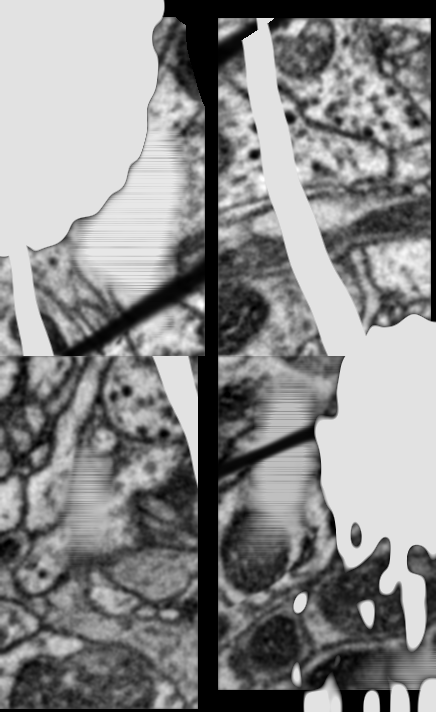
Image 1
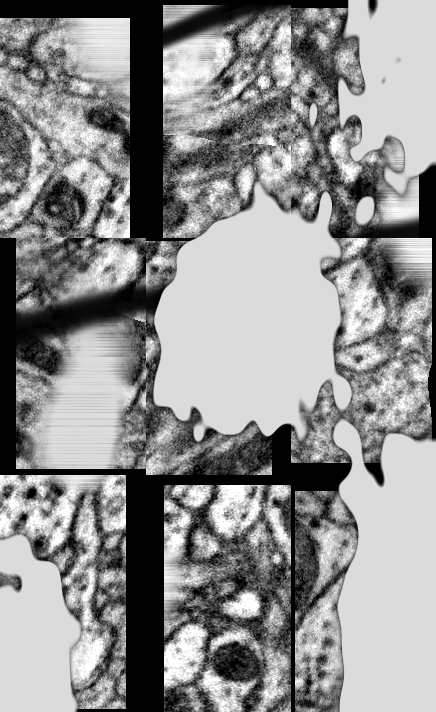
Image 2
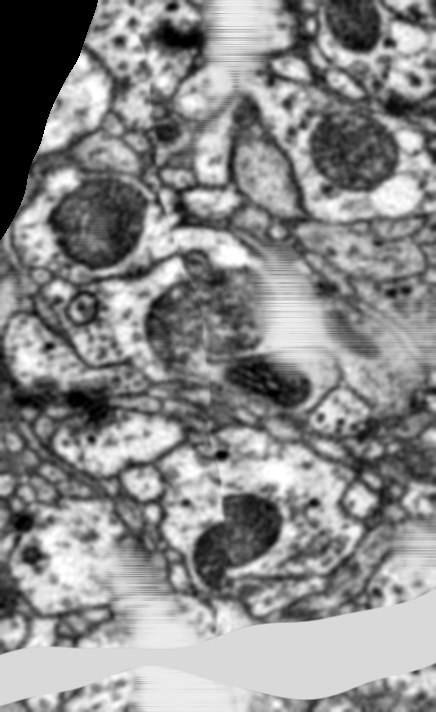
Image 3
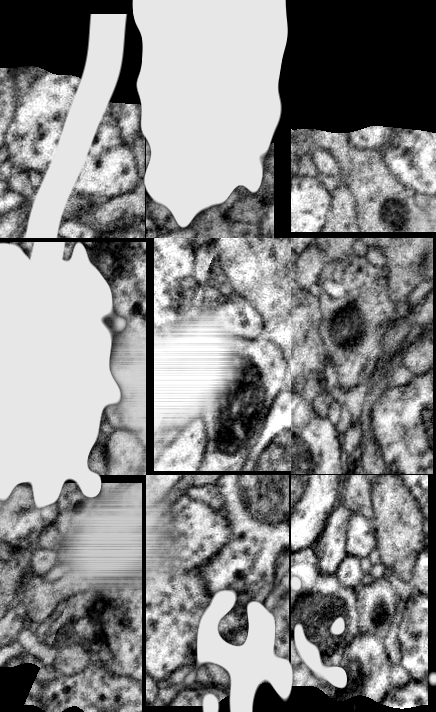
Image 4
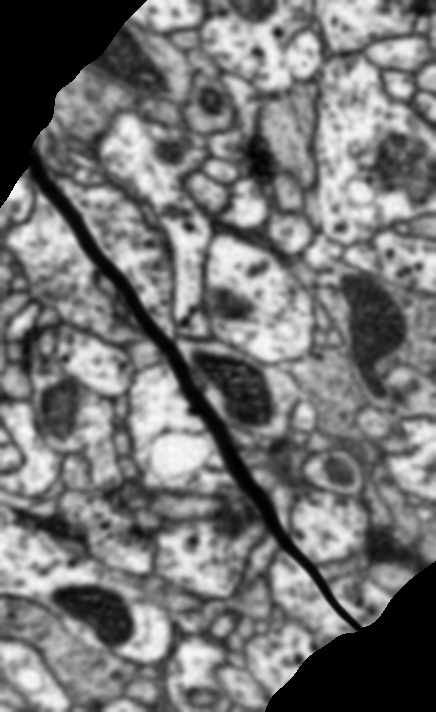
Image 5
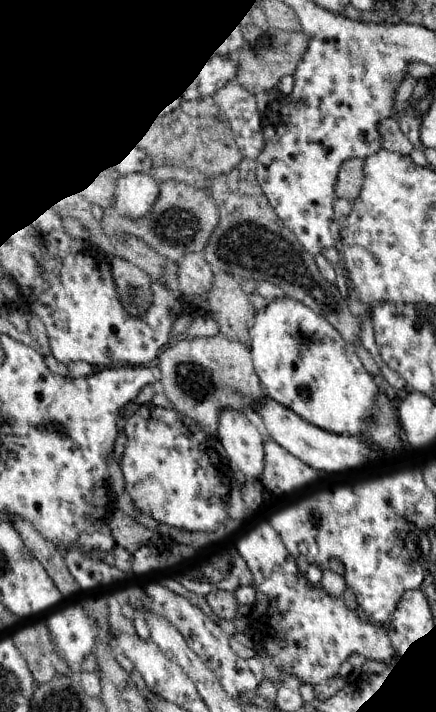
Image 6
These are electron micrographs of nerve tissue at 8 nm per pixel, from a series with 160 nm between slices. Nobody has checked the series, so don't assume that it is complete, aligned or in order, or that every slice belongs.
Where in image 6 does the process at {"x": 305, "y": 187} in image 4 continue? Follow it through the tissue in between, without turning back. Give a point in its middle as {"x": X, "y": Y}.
{"x": 136, "y": 194}

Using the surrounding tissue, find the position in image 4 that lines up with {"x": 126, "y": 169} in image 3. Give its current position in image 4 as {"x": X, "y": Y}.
{"x": 366, "y": 630}

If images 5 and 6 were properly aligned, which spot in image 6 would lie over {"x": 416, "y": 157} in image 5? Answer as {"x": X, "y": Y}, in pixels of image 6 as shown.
{"x": 405, "y": 191}

